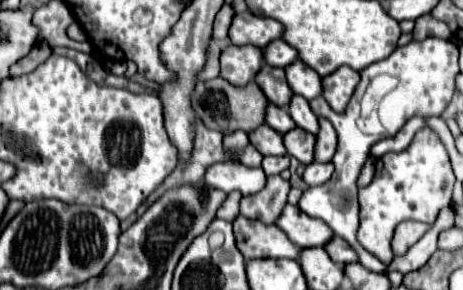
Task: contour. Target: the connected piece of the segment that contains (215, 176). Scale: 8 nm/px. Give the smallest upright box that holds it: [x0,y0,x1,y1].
[204,160,266,194]

